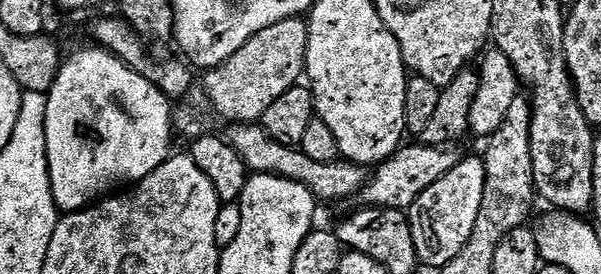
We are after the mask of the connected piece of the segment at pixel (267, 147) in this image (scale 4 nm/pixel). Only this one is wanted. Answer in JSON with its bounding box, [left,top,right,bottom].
[227,123,367,201]

